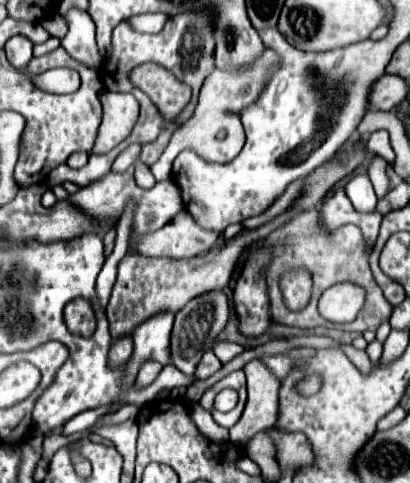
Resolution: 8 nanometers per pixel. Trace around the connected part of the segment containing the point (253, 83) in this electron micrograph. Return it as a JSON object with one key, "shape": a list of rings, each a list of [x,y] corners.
{"shape":[[[266,48],[262,52],[262,56],[248,66],[242,66],[242,68],[230,70],[230,72],[224,72],[224,70],[216,68],[204,80],[204,86],[200,90],[198,106],[196,106],[194,114],[190,116],[190,120],[186,120],[184,124],[180,124],[174,130],[166,150],[150,166],[154,178],[156,180],[168,180],[172,176],[174,158],[188,146],[194,148],[198,154],[202,154],[210,162],[222,162],[224,164],[224,162],[234,160],[244,146],[244,130],[242,130],[242,124],[240,124],[240,112],[250,102],[254,102],[254,98],[258,96],[258,90],[262,90],[262,78],[266,78],[266,66],[274,66],[274,62],[278,62],[278,56],[274,54],[274,50]]]}

